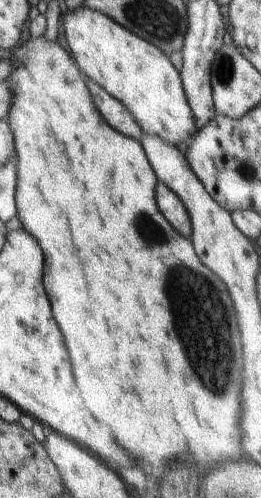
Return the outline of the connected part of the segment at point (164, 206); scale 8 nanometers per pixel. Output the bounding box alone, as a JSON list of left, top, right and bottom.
[155,182,191,239]

